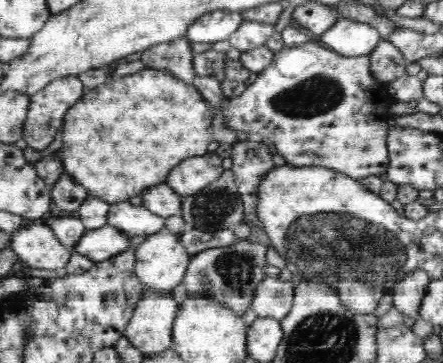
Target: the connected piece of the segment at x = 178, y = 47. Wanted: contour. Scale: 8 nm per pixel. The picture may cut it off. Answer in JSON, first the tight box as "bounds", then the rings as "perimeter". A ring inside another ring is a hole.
{"bounds":[140,37,197,85],"perimeter":[[[187,37],[177,38],[170,43],[162,43],[142,51],[140,60],[146,69],[169,72],[178,80],[192,85],[197,74],[193,68],[191,44]]]}

